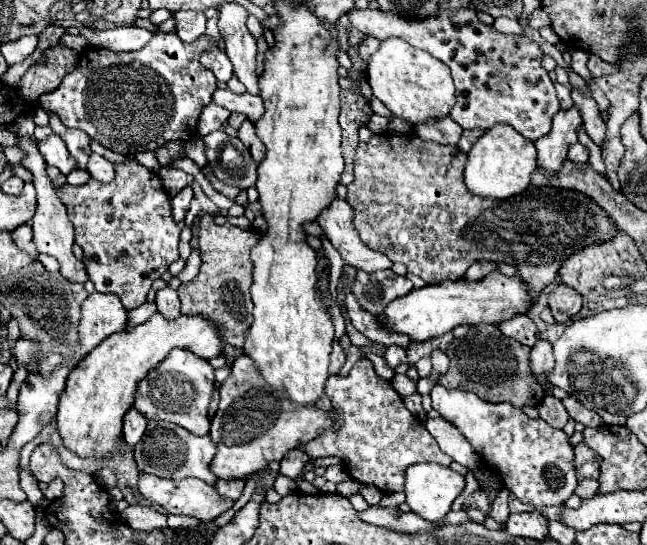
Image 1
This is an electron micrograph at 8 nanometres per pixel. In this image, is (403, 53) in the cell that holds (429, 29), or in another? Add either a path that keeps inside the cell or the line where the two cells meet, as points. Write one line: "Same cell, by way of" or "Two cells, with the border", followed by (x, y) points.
Two cells, with the border (381, 43), (390, 38), (402, 39), (410, 44), (410, 46), (414, 46), (414, 48), (426, 50), (434, 58), (441, 60), (447, 67)

